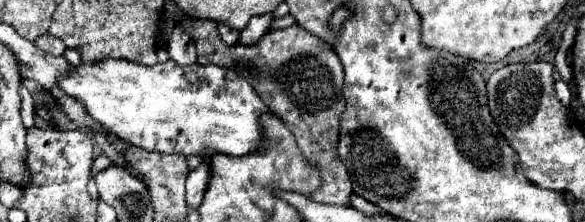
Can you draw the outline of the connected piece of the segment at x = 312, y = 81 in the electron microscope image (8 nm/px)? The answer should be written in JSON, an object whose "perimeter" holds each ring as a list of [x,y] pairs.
{"perimeter":[[[180,16],[178,24],[194,38],[200,64],[212,62],[222,68],[232,68],[238,76],[244,76],[252,88],[256,88],[262,100],[286,122],[302,156],[308,160],[308,164],[320,170],[322,184],[312,194],[312,200],[322,204],[348,202],[352,194],[352,182],[338,156],[338,126],[346,106],[342,96],[344,72],[336,52],[298,24],[286,30],[272,30],[268,36],[264,36],[264,40],[260,40],[260,44],[254,46],[224,44],[220,36],[212,36],[218,34],[216,22],[212,20]]]}

